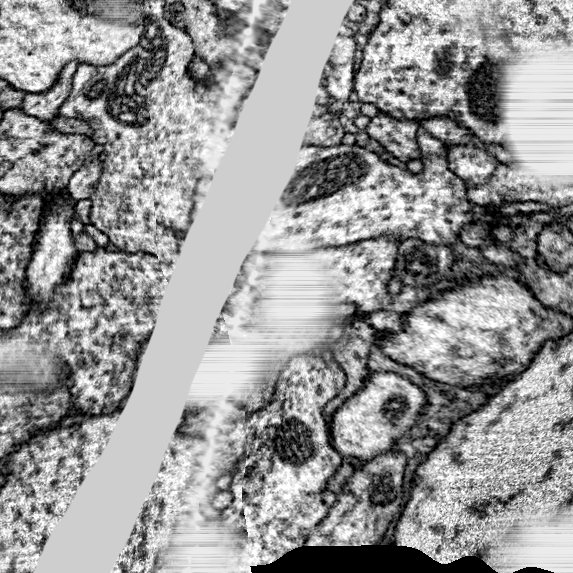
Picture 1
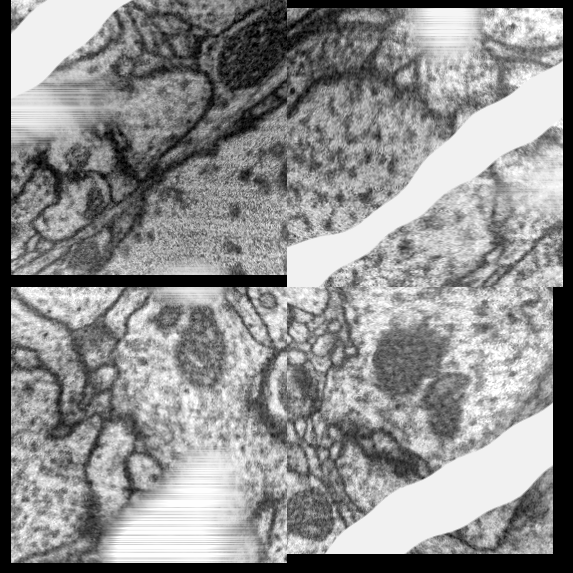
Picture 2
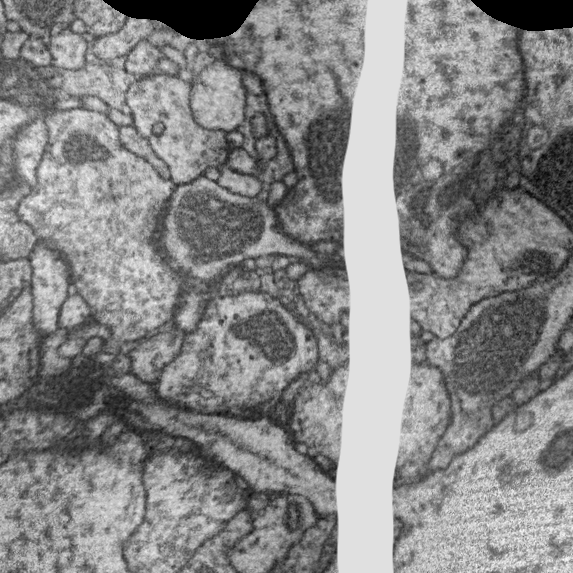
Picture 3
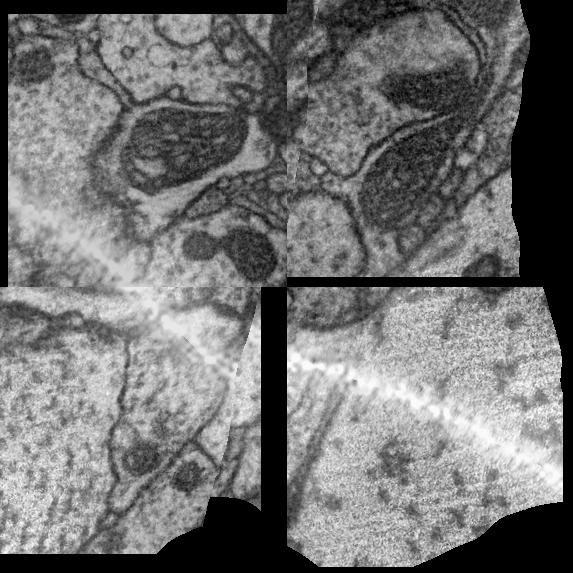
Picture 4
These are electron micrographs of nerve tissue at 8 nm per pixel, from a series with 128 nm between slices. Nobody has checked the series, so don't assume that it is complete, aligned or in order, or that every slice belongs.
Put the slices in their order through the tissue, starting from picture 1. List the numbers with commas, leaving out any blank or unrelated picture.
1, 2, 3, 4

